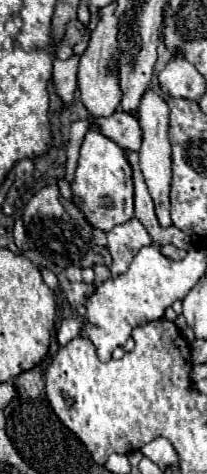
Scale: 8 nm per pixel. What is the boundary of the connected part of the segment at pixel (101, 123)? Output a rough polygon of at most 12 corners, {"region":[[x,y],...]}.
{"region":[[127,113],[95,117],[93,125],[121,149],[139,151],[141,127]]}

